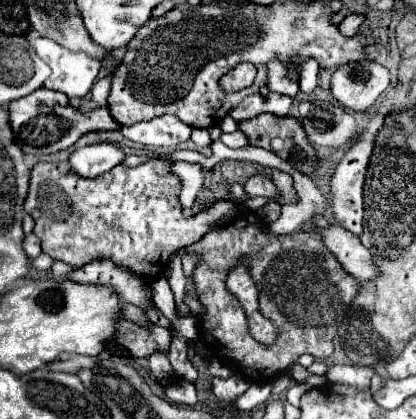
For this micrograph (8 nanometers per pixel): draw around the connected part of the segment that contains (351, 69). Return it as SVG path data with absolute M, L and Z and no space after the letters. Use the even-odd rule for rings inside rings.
M362 59L340 65L334 71L330 93L340 105L352 111L366 111L386 91L388 83L390 75L386 67Z

